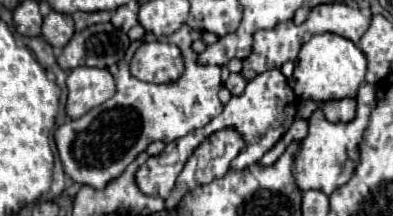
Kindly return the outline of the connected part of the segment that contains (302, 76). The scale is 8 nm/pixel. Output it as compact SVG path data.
M315 34L309 42L303 44L295 72L291 76L291 88L295 88L295 94L303 100L315 100L315 102L327 102L327 100L339 100L343 96L357 96L359 86L365 82L367 72L367 58L365 54L347 38L337 34Z

